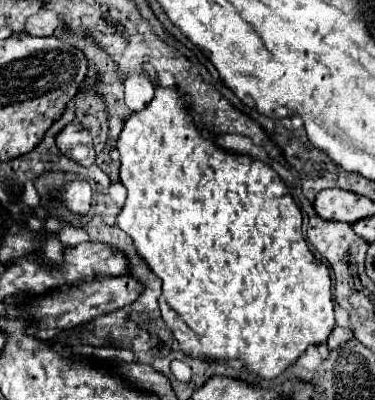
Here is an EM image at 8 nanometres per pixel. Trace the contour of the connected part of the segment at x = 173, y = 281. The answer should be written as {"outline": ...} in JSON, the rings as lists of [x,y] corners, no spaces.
{"outline":[[[156,87],[156,95],[148,107],[144,107],[138,113],[132,113],[130,119],[124,123],[124,129],[118,137],[116,149],[120,153],[120,183],[128,191],[128,199],[118,215],[118,227],[132,237],[136,253],[140,259],[152,269],[154,275],[162,279],[162,295],[160,295],[160,311],[166,325],[172,329],[180,351],[192,359],[200,361],[218,361],[228,363],[234,359],[240,359],[244,363],[244,369],[250,373],[262,377],[262,379],[274,379],[280,373],[284,373],[310,345],[322,345],[326,343],[328,335],[334,329],[334,303],[332,303],[332,291],[330,291],[330,273],[328,267],[318,261],[302,235],[302,213],[294,199],[290,197],[286,185],[278,177],[278,173],[248,155],[236,155],[228,153],[220,147],[216,147],[210,139],[204,139],[200,131],[196,129],[194,121],[188,117],[184,109],[182,97],[174,89],[162,89]]]}

